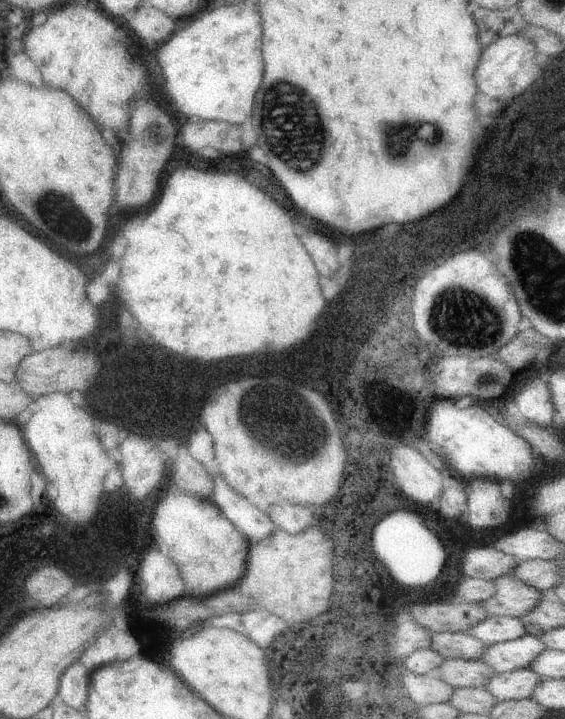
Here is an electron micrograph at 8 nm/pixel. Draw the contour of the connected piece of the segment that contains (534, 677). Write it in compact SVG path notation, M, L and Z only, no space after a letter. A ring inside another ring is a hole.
M517 670L507 674L497 674L493 682L487 686L501 702L511 700L533 700L535 690L545 682L545 676L541 676L535 670Z

